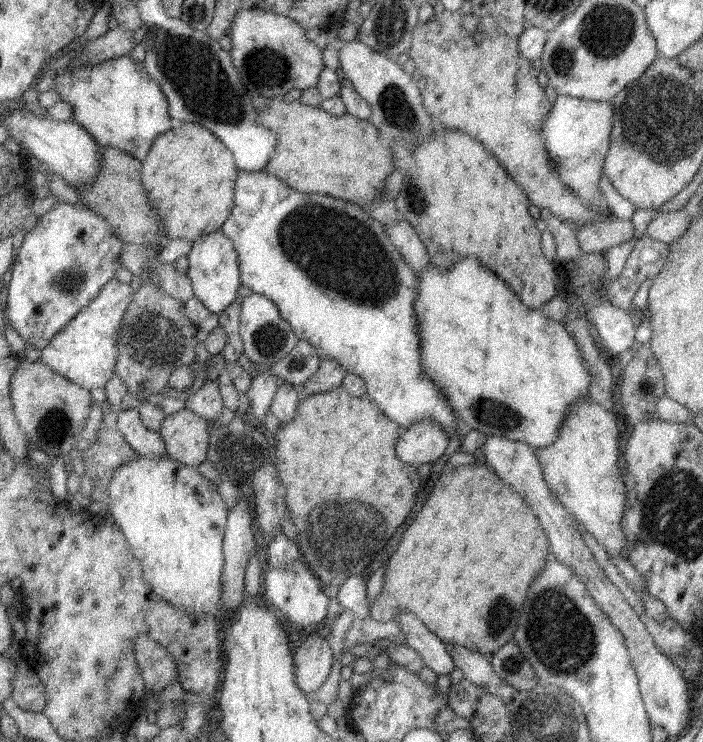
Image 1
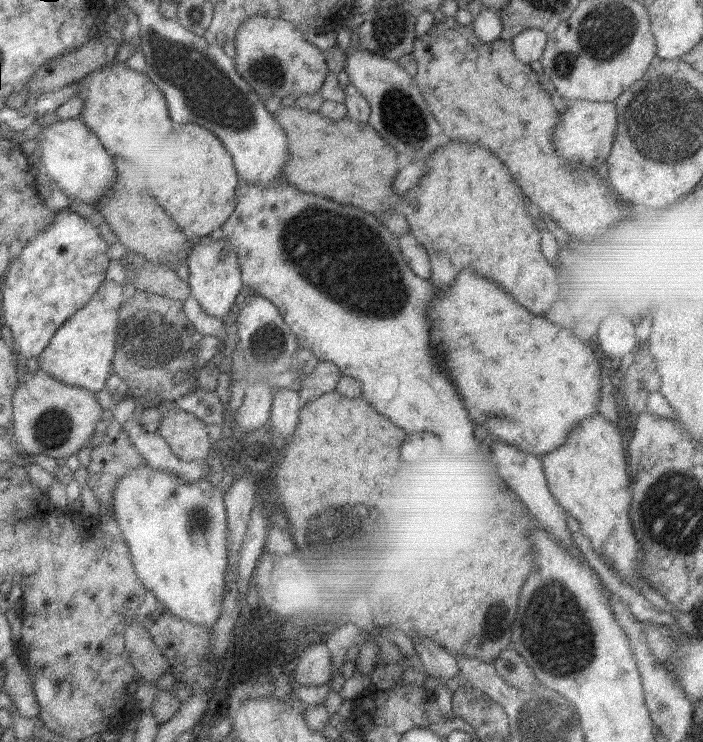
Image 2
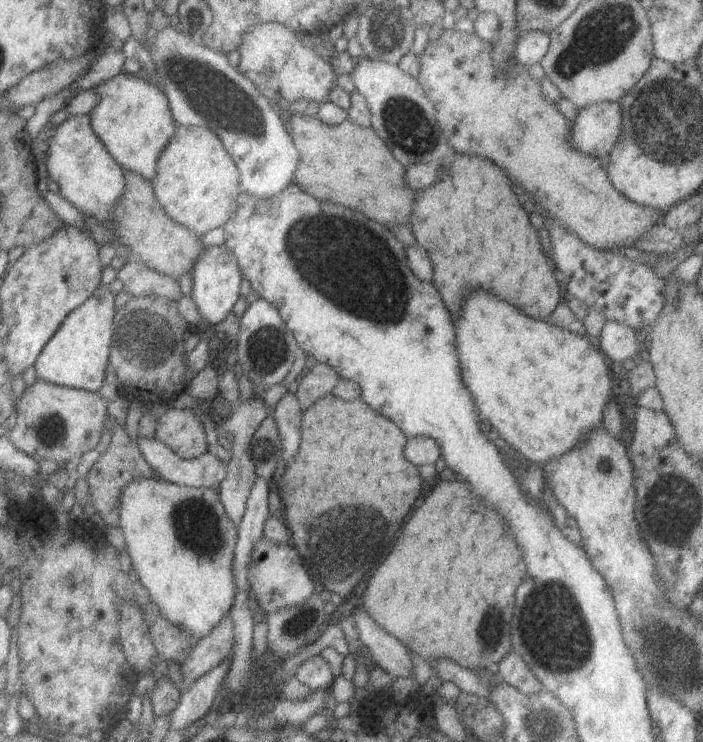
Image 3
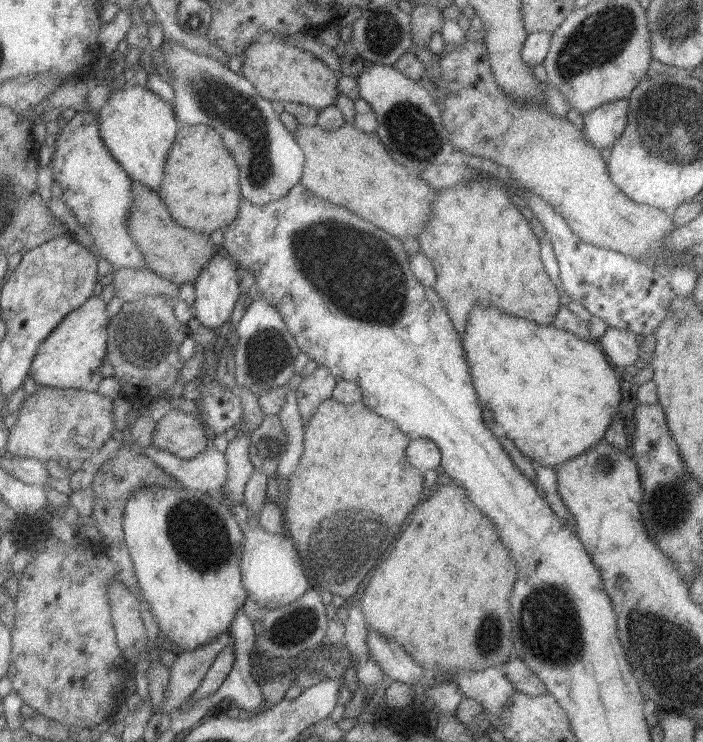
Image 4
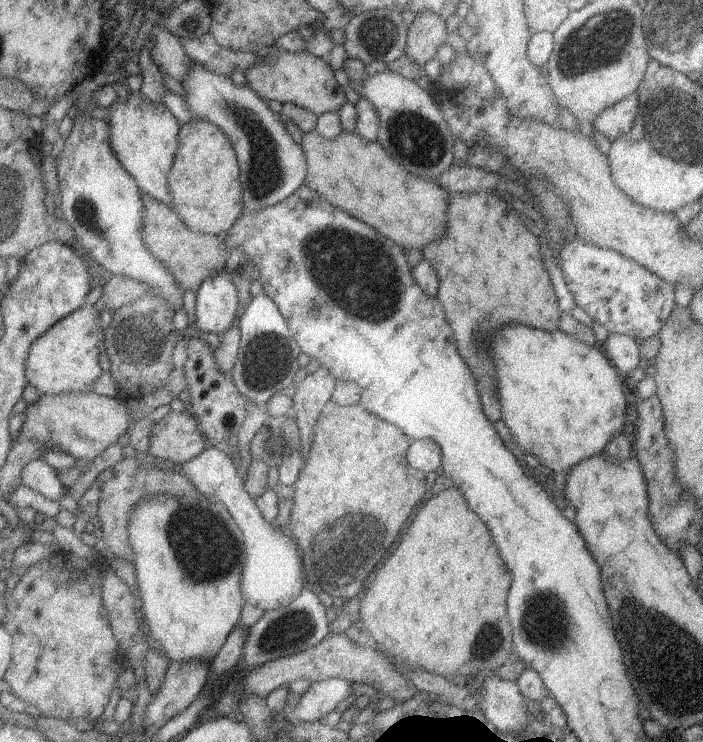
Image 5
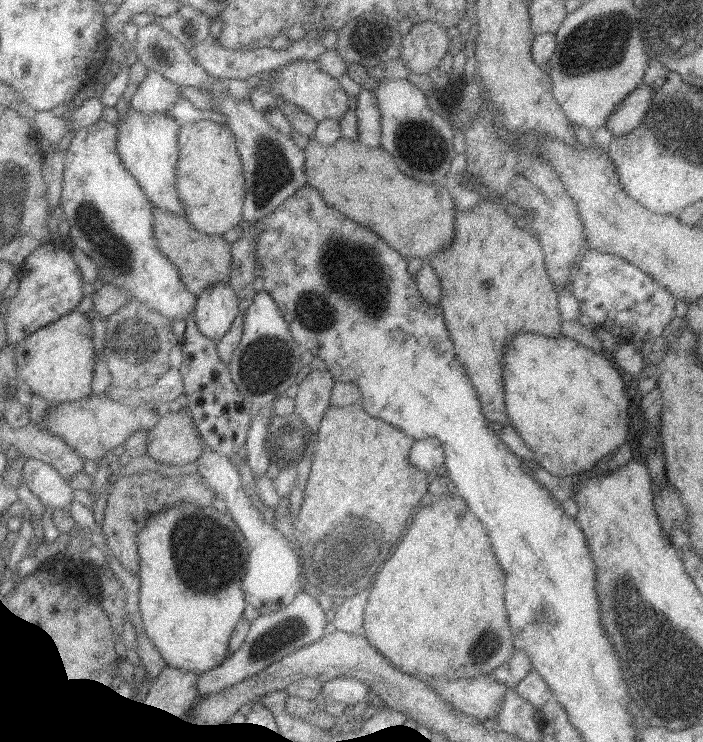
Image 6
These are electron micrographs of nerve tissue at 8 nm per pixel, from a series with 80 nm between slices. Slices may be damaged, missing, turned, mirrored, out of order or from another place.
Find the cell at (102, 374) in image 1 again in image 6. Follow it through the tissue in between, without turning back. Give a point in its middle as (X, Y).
(58, 362)

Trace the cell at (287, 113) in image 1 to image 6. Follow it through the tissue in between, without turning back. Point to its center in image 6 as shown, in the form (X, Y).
(415, 218)

